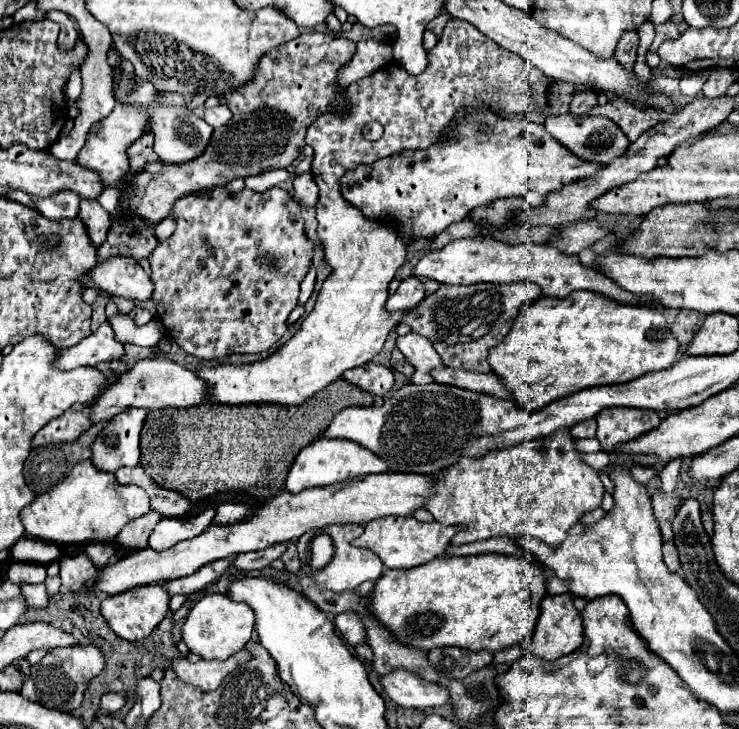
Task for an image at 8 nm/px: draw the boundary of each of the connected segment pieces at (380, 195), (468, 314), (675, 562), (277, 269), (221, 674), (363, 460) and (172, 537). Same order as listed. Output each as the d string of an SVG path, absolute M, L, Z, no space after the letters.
M466 111L458 113L454 119L454 125L448 131L448 139L442 143L432 145L424 151L404 151L400 157L388 157L376 161L372 167L358 167L356 171L348 171L342 179L342 195L346 201L356 205L364 215L378 219L378 217L390 217L394 219L402 229L402 233L408 239L420 239L420 237L436 237L440 231L444 231L450 223L462 221L472 209L492 203L502 197L524 197L530 205L540 205L548 197L548 193L558 191L564 187L564 183L574 183L576 179L582 179L584 175L592 171L600 171L598 163L588 163L580 159L578 155L572 155L562 143L556 143L544 131L544 125L512 117L502 119L496 117L490 111Z
M528 281L508 285L440 285L438 291L428 295L416 309L406 313L402 317L402 323L406 323L412 329L412 333L428 337L434 343L434 349L438 351L446 367L488 373L488 349L504 339L504 335L512 327L512 321L518 317L520 307L532 303L538 297L542 297L540 287Z
M672 541L664 543L664 563L670 571L678 571L680 569L680 559L678 559L678 551L676 545Z
M214 187L210 191L196 191L186 197L180 197L172 213L176 217L176 231L162 241L154 253L150 255L150 267L152 267L152 283L154 283L154 305L156 313L162 319L166 333L170 339L174 339L186 353L198 357L198 359L220 359L232 353L262 353L268 351L288 329L288 317L292 309L298 305L298 295L300 295L300 281L308 273L308 265L312 259L312 241L304 235L304 221L300 217L300 205L282 189L282 187L270 187L264 193L256 193L252 189L244 189L240 193L226 193L222 187Z
M242 649L240 653L232 655L232 659L226 661L204 661L204 659L190 661L180 657L172 665L172 671L192 687L200 687L202 691L216 691L216 687L220 687L224 677L228 677L238 665L246 663L250 657L252 655L248 649Z
M318 437L312 443L308 443L308 447L300 449L298 457L294 459L294 463L286 475L286 491L300 493L310 487L324 487L324 485L346 481L346 479L364 477L370 473L384 473L384 471L388 471L388 465L380 457L376 457L372 451L368 451L366 447L362 447L354 441Z
M210 507L210 509L202 511L200 515L186 517L186 519L162 517L160 523L156 523L154 531L150 533L148 547L156 549L156 551L166 551L180 541L192 539L192 537L200 535L200 531L204 531L204 527L208 527L212 523L214 515L216 515L216 509Z

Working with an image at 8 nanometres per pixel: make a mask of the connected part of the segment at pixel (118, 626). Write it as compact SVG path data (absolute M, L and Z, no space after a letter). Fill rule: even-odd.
M162 585L136 587L136 591L124 591L124 595L106 597L100 603L100 613L104 615L106 623L118 637L126 641L140 641L150 635L150 631L160 623L160 619L164 619L164 615L168 613L168 601L170 597L162 589Z

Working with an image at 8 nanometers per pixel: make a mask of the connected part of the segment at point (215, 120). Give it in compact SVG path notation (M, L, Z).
M220 103L220 105L214 107L214 109L206 109L204 121L208 121L214 129L216 129L216 127L222 127L224 123L230 123L230 121L232 121L232 111L230 111L224 103Z

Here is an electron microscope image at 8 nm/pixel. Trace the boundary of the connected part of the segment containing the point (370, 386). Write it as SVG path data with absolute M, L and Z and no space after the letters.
M366 363L362 367L356 367L356 369L350 369L342 375L348 383L372 393L372 395L378 395L378 397L384 397L392 387L394 387L394 373L390 367L384 367L384 365L378 365L378 363Z

